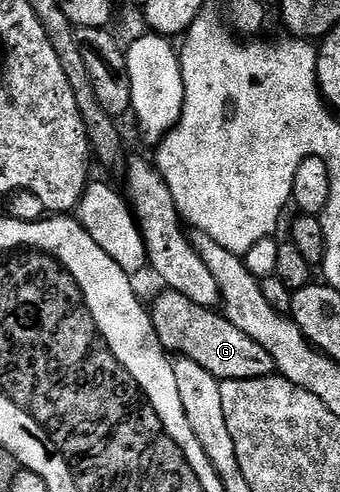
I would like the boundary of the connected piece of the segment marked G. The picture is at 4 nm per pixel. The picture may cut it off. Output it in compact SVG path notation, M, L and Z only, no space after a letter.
M160 291L162 292L155 297L154 304L149 304L148 310L163 351L196 361L219 381L263 379L275 374L272 353L268 353L268 349L260 349L260 345L256 345L256 341L252 341L244 329L236 329L236 325L232 325L232 321L228 321L225 315L213 307L196 305L195 301L190 301L176 291Z

